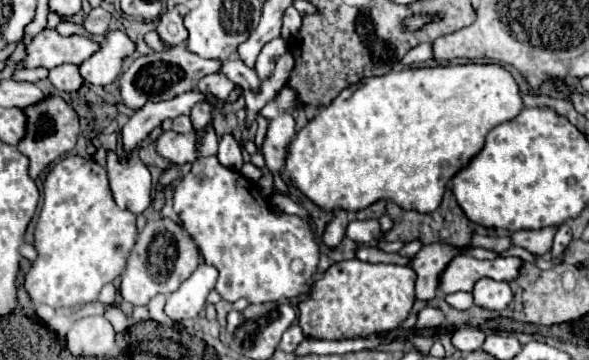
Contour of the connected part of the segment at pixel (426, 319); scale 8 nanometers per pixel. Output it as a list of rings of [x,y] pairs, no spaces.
[[[427,307],[427,309],[423,309],[419,313],[415,327],[417,329],[433,329],[433,327],[437,327],[441,323],[445,323],[445,315],[435,307]]]

